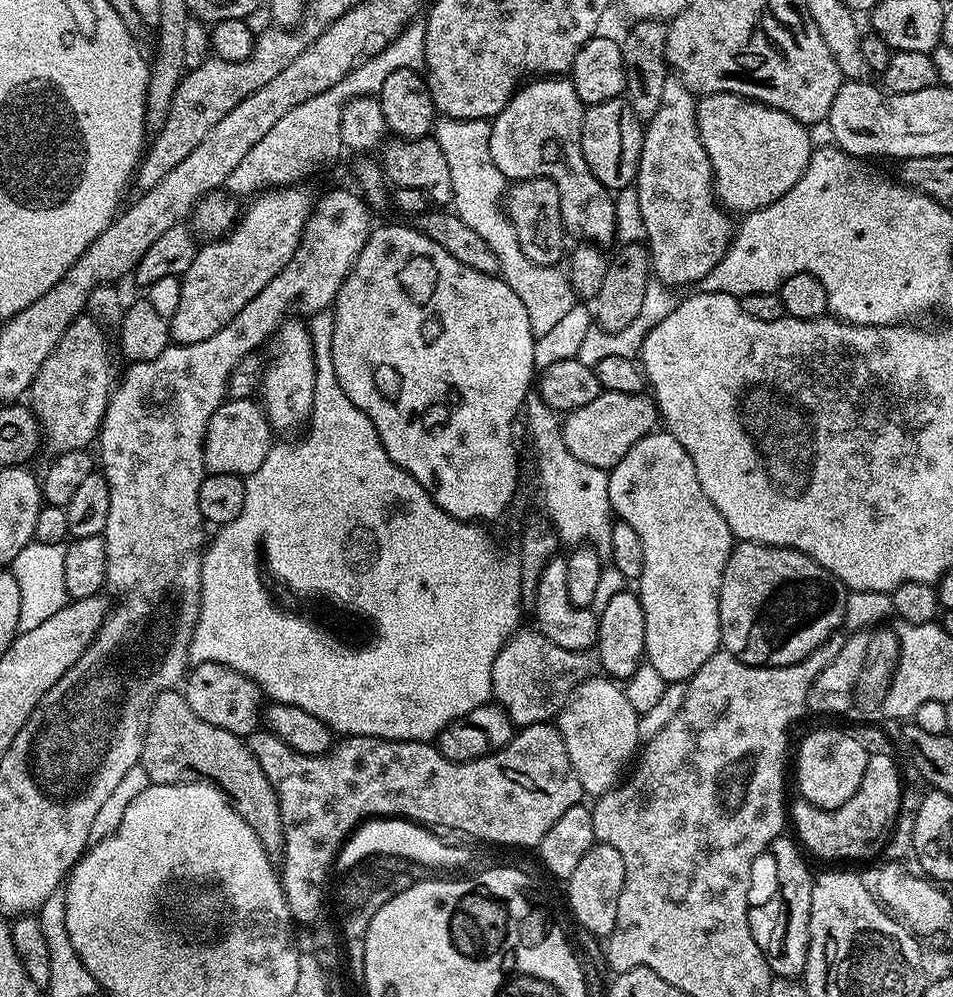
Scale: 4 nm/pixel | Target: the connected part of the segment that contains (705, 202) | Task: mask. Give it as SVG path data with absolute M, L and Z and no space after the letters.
M670 78L666 82L666 86L662 89L662 102L658 102L658 110L654 110L654 118L648 120L644 128L644 141L640 151L640 157L644 159L644 172L636 171L636 179L634 181L634 187L638 194L638 203L642 210L642 219L645 222L646 245L651 259L651 271L654 273L655 279L673 286L688 284L691 280L699 282L705 276L708 276L710 270L714 270L714 266L718 266L718 262L726 254L728 245L731 244L734 235L734 224L728 221L730 219L729 213L721 207L714 195L712 160L706 154L703 142L700 141L700 131L696 121L696 101L697 97L679 78Z

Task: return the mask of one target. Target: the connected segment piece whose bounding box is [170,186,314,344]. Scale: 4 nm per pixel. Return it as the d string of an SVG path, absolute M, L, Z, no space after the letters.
M304 186L273 187L267 194L260 194L248 209L239 213L234 227L227 234L201 243L190 268L180 277L182 298L178 301L178 310L174 310L170 321L170 336L177 344L206 342L222 330L257 294L282 271L286 262L294 258L308 216L312 212L314 196Z

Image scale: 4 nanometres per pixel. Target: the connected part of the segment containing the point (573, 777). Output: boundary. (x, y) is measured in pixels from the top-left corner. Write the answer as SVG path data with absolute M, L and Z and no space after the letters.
M548 722L521 727L505 748L461 764L446 758L432 742L350 735L341 740L344 741L333 743L332 749L321 756L307 756L298 754L267 730L257 730L246 737L249 750L254 758L258 758L258 766L266 770L266 778L270 778L270 786L274 786L278 794L284 831L284 854L278 864L280 885L286 894L286 906L297 925L312 924L319 918L328 867L337 863L345 840L369 818L415 820L433 830L453 828L476 840L535 849L546 830L550 830L570 806L581 803L585 795L578 774L574 774L574 766L570 766L570 754L566 754L559 727Z

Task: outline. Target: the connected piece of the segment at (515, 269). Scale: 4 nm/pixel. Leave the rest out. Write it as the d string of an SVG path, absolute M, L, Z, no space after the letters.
M440 118L434 125L434 138L446 154L450 165L450 182L454 186L451 207L455 214L470 226L493 250L498 260L498 275L518 294L526 314L530 317L532 335L538 337L551 329L578 303L578 297L568 281L565 269L551 264L530 262L518 234L502 207L506 195L506 181L502 170L490 158L490 130L488 120L452 120Z

